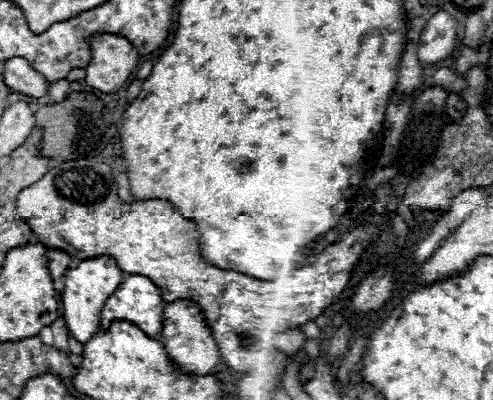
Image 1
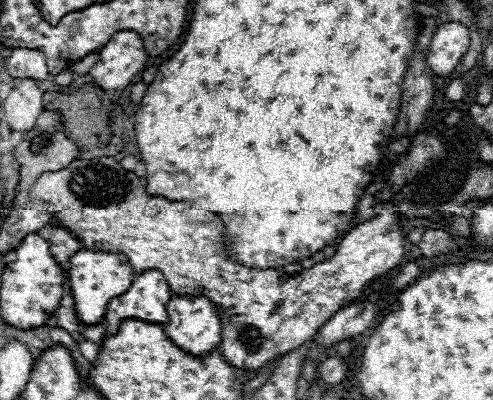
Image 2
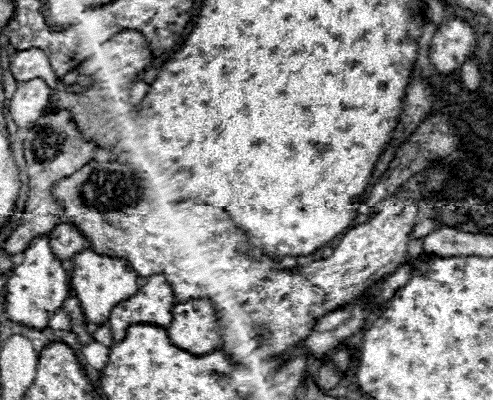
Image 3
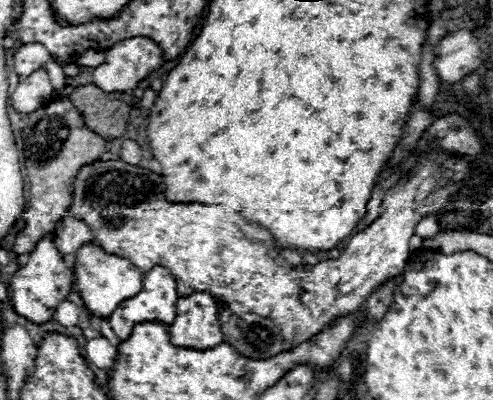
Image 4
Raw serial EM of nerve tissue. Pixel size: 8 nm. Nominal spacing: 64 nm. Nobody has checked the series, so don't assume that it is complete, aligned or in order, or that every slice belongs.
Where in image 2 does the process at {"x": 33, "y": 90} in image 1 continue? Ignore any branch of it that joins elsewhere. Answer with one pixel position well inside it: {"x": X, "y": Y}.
{"x": 23, "y": 63}

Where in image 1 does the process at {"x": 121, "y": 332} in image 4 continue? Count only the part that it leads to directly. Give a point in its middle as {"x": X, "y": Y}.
{"x": 140, "y": 301}

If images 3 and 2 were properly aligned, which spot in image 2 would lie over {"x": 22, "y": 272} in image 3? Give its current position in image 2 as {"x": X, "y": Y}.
{"x": 20, "y": 268}

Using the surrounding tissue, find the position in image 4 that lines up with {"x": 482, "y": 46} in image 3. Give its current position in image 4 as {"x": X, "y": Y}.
{"x": 482, "y": 54}

